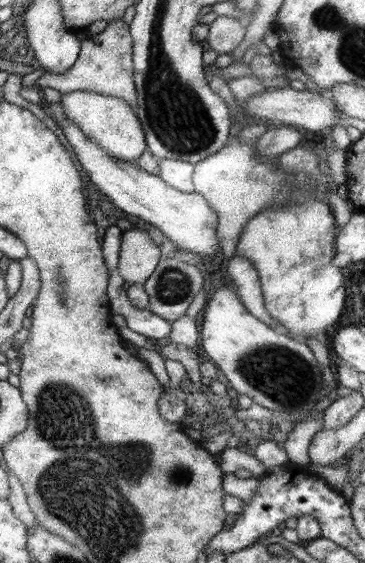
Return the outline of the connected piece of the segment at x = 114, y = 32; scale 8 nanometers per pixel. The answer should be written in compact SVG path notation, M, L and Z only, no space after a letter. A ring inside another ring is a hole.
M122 19L112 21L101 32L94 36L87 35L80 43L79 56L64 73L54 74L44 72L36 79L34 86L37 89L50 87L58 93L68 94L72 91L92 91L98 95L114 95L124 99L131 107L136 109L137 95L134 89L132 73L132 51L129 28Z

